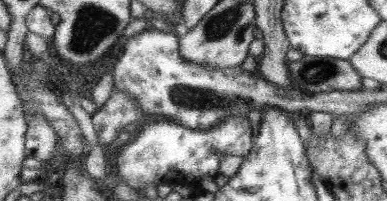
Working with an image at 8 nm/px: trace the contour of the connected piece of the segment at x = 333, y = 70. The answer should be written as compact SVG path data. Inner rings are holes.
M304 55L298 61L288 61L287 67L292 86L310 96L362 87L363 77L347 60Z

